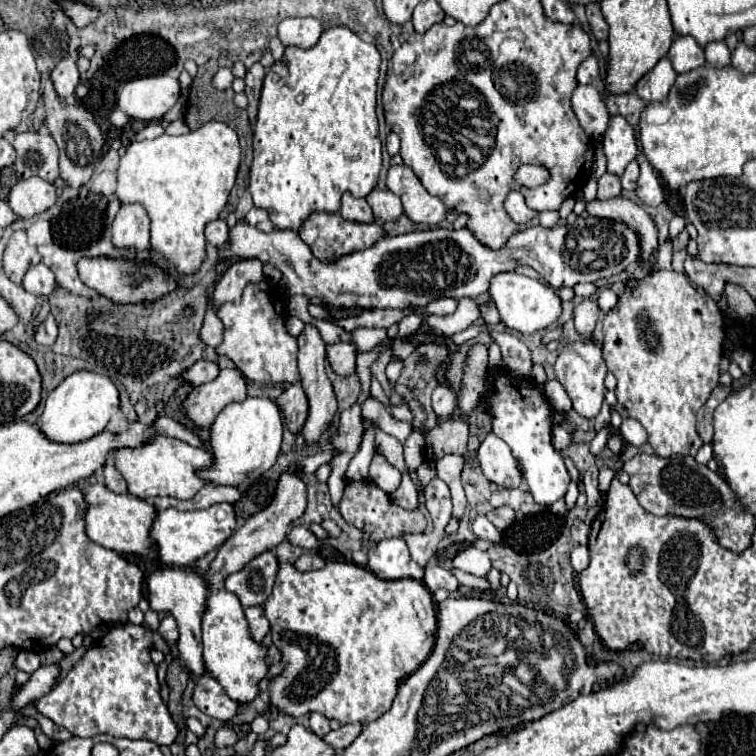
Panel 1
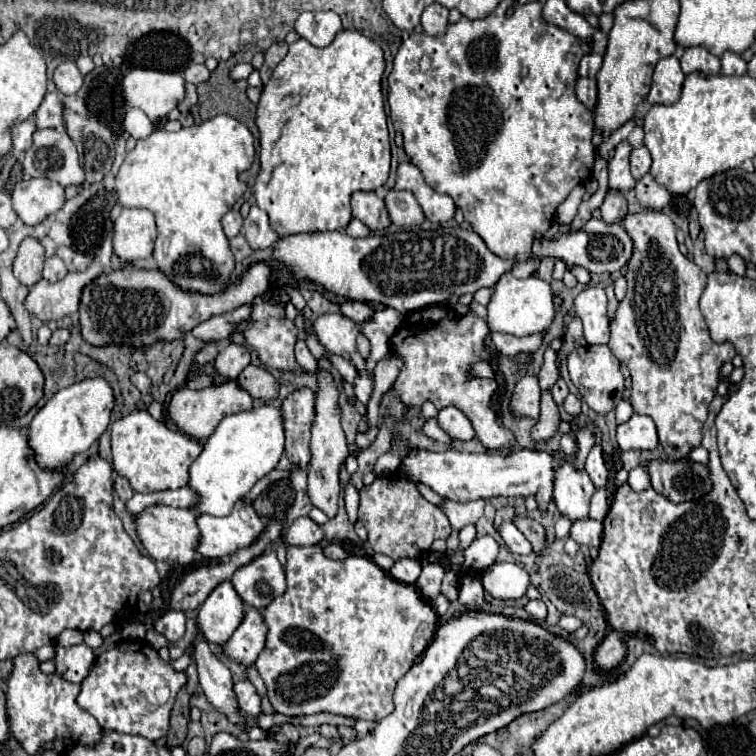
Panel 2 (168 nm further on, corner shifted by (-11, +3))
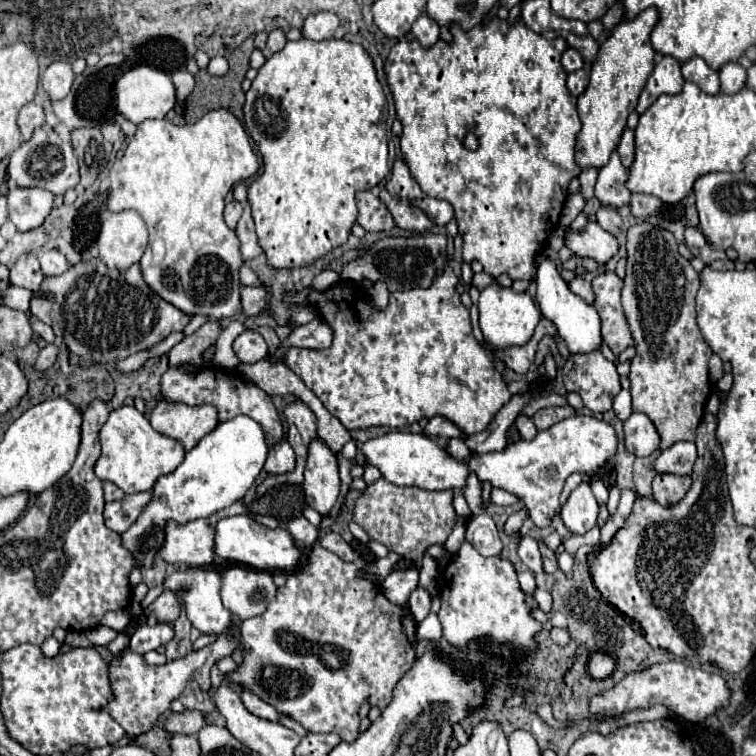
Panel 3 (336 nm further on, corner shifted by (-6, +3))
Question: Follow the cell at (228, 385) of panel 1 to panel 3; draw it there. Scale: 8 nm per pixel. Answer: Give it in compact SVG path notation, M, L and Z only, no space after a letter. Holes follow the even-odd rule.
M160 401L150 415L150 423L158 433L180 441L190 451L218 425L218 415L212 405L188 407L184 403Z

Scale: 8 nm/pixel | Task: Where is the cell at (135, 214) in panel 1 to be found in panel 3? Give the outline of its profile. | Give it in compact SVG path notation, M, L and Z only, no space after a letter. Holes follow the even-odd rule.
M136 211L110 213L98 235L98 257L118 271L138 263L148 245L148 231Z

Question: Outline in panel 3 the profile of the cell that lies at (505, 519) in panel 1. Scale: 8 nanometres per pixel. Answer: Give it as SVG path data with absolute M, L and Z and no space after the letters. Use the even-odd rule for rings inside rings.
M540 541L540 553L542 553L542 561L544 561L544 571L546 571L546 573L554 573L554 571L558 569L556 553L550 551L542 541Z

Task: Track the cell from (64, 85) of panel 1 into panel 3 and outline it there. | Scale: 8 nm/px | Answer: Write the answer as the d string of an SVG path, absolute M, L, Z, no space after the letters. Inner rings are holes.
M54 61L42 75L42 87L52 101L64 99L72 87L72 81L74 81L74 73L70 63L66 61Z

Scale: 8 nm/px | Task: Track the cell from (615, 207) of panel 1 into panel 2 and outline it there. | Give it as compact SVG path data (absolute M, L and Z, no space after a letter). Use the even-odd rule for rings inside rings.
M645 209L641 213L627 213L623 227L635 243L635 253L627 271L627 295L619 303L615 319L611 321L611 353L627 365L631 373L631 407L639 415L649 415L659 433L659 443L669 459L683 459L701 445L701 427L707 419L707 407L717 393L721 381L721 367L729 355L737 355L731 343L713 343L707 323L699 309L699 299L707 285L707 275L685 255L681 255L675 239L675 225L663 211Z

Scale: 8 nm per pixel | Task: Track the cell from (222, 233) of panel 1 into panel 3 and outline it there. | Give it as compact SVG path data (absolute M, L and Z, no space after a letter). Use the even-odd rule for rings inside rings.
M232 201L232 203L228 203L226 205L226 209L224 209L224 221L228 223L228 227L236 227L236 223L238 223L238 219L240 219L240 215L242 215L242 203L240 201Z

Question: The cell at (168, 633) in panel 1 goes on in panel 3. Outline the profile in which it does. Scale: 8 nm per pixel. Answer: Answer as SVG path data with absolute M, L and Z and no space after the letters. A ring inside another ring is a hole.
M158 621L144 623L134 631L128 647L130 647L130 651L144 655L146 651L152 651L152 649L158 649L160 645L166 645L172 637L174 637L174 631L168 623L158 623Z

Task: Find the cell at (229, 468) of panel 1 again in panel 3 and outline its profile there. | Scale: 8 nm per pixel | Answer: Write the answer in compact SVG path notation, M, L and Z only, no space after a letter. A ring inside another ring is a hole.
M234 417L220 423L214 431L200 439L200 443L186 451L184 461L170 473L156 479L152 487L152 501L142 509L142 515L124 533L120 533L122 545L134 555L136 567L154 567L156 555L164 543L166 523L176 521L180 525L210 517L212 513L230 507L234 501L244 499L246 491L254 485L268 455L268 445L260 423L250 417Z

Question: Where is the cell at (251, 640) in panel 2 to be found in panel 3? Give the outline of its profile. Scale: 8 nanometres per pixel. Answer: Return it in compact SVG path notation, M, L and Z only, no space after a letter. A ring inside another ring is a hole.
M226 633L218 635L214 643L208 647L194 651L182 659L168 661L164 665L146 665L138 653L126 653L122 659L114 659L110 663L110 681L112 681L112 693L114 699L106 705L106 711L124 727L128 735L142 735L146 733L162 713L170 709L170 703L184 691L190 679L196 679L204 691L210 691L210 669L212 665L228 657L236 647L240 647L240 639L228 637Z

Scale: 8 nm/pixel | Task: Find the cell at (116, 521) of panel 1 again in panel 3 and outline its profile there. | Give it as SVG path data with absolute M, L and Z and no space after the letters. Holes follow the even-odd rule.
M236 501L228 509L222 509L206 519L196 519L184 525L168 523L166 527L166 543L160 549L160 557L172 565L188 565L188 567L206 567L214 561L214 527L218 519L240 515L246 507L242 501Z

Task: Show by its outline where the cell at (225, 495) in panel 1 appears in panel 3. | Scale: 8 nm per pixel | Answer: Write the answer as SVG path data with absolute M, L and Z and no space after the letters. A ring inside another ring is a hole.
M144 491L144 493L126 495L122 501L106 503L104 505L106 527L116 533L124 533L136 521L136 517L142 513L142 509L150 503L150 499L152 499L152 493Z

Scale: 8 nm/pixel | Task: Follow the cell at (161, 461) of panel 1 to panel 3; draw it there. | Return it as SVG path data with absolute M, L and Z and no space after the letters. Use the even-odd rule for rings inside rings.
M136 407L114 409L108 421L102 425L98 437L102 453L94 465L94 473L100 481L112 481L124 493L150 491L160 475L172 473L184 461L186 453L178 441L154 431L146 415Z

